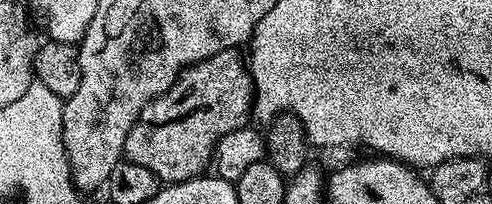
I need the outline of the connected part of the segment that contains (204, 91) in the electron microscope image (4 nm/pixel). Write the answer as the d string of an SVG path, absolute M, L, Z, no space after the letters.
M229 49L189 65L167 93L149 101L124 139L125 160L148 167L162 183L199 176L211 164L219 139L251 120L254 81L240 54L238 49Z

